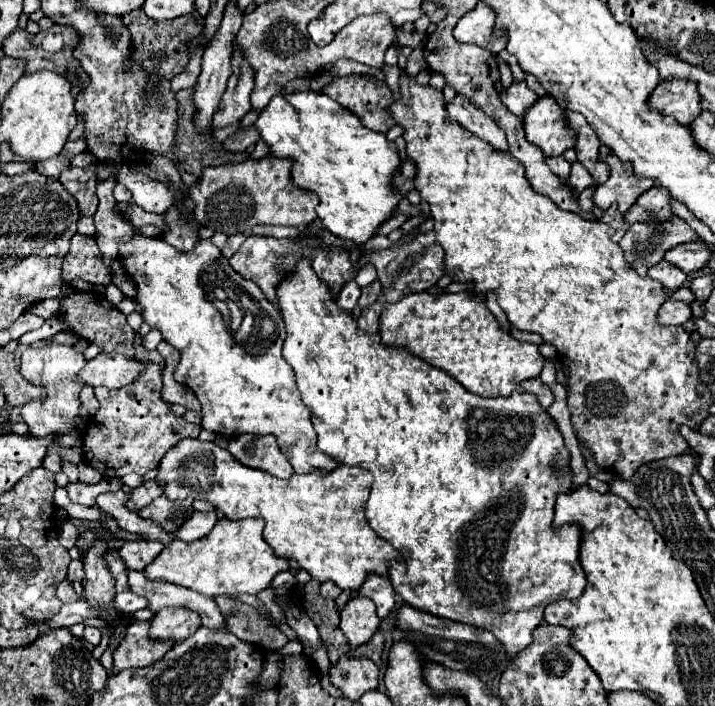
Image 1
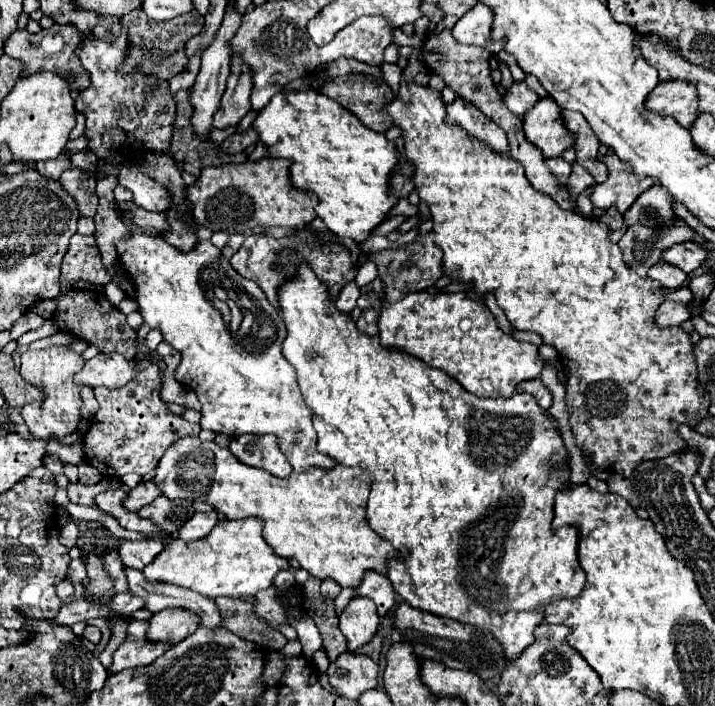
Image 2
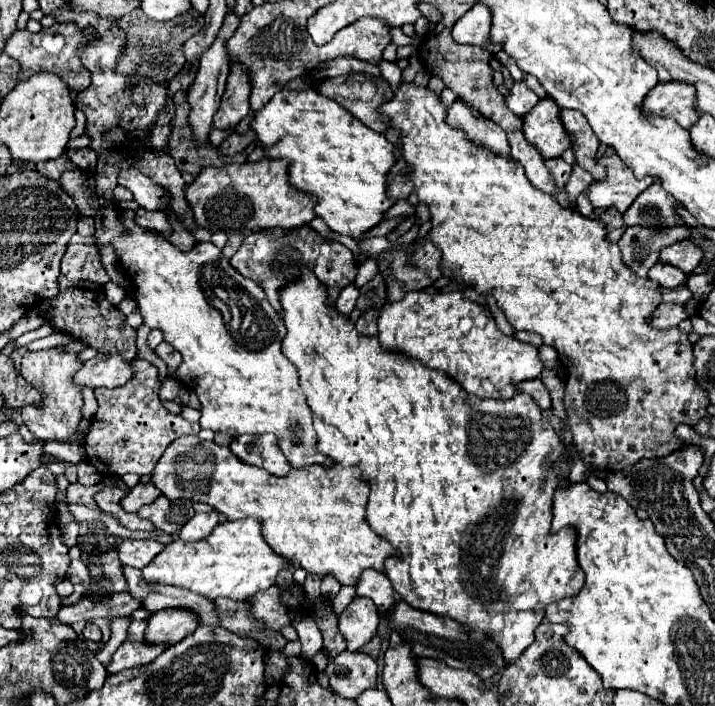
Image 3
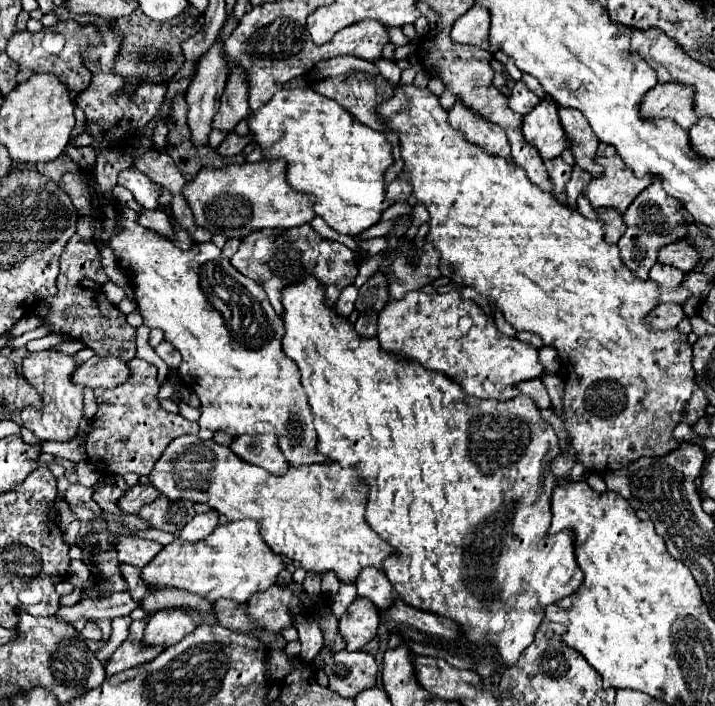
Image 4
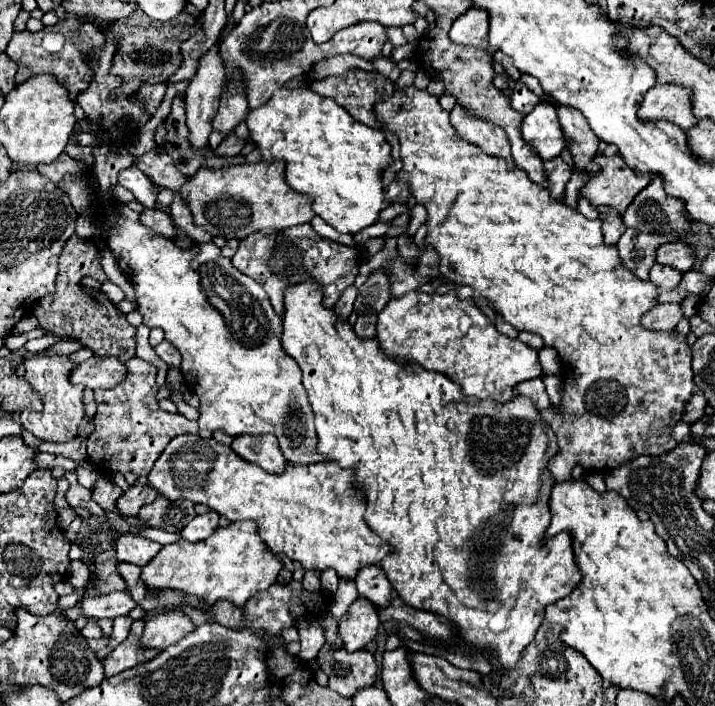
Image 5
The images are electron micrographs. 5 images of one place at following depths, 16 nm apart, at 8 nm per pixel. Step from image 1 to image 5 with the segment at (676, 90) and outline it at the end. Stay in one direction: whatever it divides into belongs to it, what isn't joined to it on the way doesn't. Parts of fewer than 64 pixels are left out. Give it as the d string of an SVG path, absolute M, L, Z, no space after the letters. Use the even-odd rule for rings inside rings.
M664 84L664 86L650 88L644 94L644 100L638 110L638 118L642 122L672 120L672 124L680 126L684 132L688 132L698 122L692 116L690 90L676 86L676 84Z

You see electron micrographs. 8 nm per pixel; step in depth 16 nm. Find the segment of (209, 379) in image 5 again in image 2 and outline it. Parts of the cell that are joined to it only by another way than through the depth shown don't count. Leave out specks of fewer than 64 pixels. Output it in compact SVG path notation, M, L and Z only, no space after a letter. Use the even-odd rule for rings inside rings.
M122 212L120 218L130 228L130 234L114 242L118 260L136 290L134 300L140 306L144 324L158 328L164 340L182 354L182 362L176 368L174 376L180 384L196 392L202 404L200 426L212 432L224 432L230 438L236 438L240 434L274 434L278 436L278 446L294 470L310 466L332 468L332 464L336 462L316 452L312 412L300 392L296 368L292 368L292 364L282 354L286 328L280 312L276 312L276 308L268 304L262 288L254 280L240 276L212 242L197 242L191 251L182 252L168 244L162 234L146 234L142 228L138 228L132 222L130 212ZM224 316L228 318L228 324L224 322ZM242 324L244 338L238 338Z

